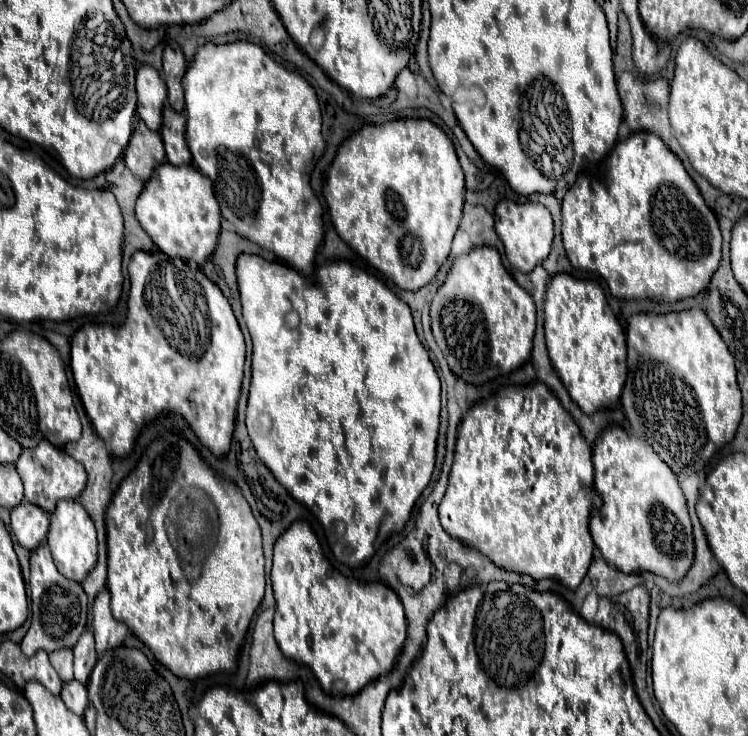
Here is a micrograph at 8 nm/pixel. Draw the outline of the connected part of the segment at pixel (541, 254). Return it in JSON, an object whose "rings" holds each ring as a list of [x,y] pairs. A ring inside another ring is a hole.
{"rings":[[[500,201],[494,211],[496,219],[496,233],[504,243],[506,257],[512,263],[514,269],[522,273],[530,273],[542,259],[548,257],[552,239],[554,239],[554,227],[550,211],[540,203],[514,203],[514,201]]]}

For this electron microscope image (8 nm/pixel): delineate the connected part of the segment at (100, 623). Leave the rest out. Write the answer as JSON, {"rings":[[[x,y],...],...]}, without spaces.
{"rings":[[[102,589],[96,595],[92,609],[94,609],[92,629],[94,629],[94,637],[96,637],[96,651],[104,653],[108,649],[118,647],[124,641],[124,637],[128,633],[128,627],[122,621],[116,621],[112,617],[108,589]]]}

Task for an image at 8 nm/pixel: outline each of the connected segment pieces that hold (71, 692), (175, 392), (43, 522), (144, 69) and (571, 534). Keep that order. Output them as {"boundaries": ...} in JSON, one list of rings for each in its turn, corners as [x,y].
{"boundaries":[[[[78,681],[64,683],[60,697],[76,715],[82,715],[84,709],[88,707],[88,691],[84,683],[78,683]]],[[[160,251],[134,253],[128,273],[130,293],[124,323],[120,327],[86,324],[72,337],[70,367],[94,431],[106,441],[116,457],[126,457],[134,447],[142,425],[162,411],[170,411],[186,417],[200,443],[216,457],[222,457],[230,449],[246,359],[244,335],[228,299],[200,269],[192,271],[184,259],[168,257]]],[[[22,501],[22,505],[16,505],[12,509],[12,533],[16,541],[30,551],[46,539],[48,525],[48,513],[38,505]]],[[[142,65],[138,69],[136,93],[138,93],[138,105],[136,105],[138,117],[148,125],[148,129],[158,131],[162,125],[162,107],[168,93],[166,83],[162,81],[160,73],[154,67]]],[[[540,381],[510,385],[474,403],[462,419],[456,435],[454,465],[438,515],[448,535],[478,549],[498,567],[526,573],[534,579],[552,577],[568,589],[576,589],[590,567],[594,551],[588,521],[592,507],[600,501],[592,493],[592,485],[592,447],[586,445],[582,431],[558,397]]]]}

